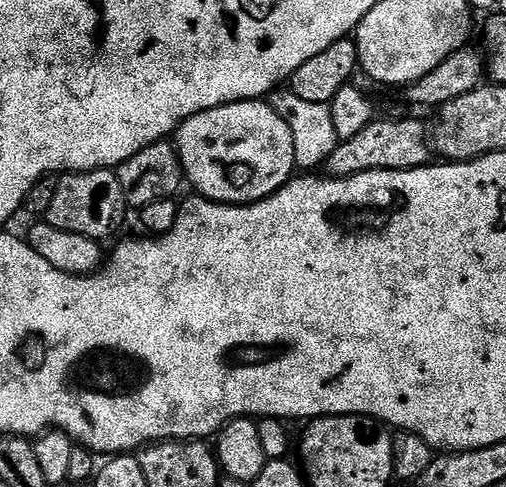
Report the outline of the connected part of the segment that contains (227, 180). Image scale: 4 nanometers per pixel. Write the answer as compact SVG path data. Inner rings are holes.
M245 99L241 103L226 103L217 109L197 113L179 126L178 139L177 150L186 182L192 183L194 190L204 199L212 199L215 203L259 203L283 188L297 171L293 133L289 133L289 125L281 121L267 101Z

